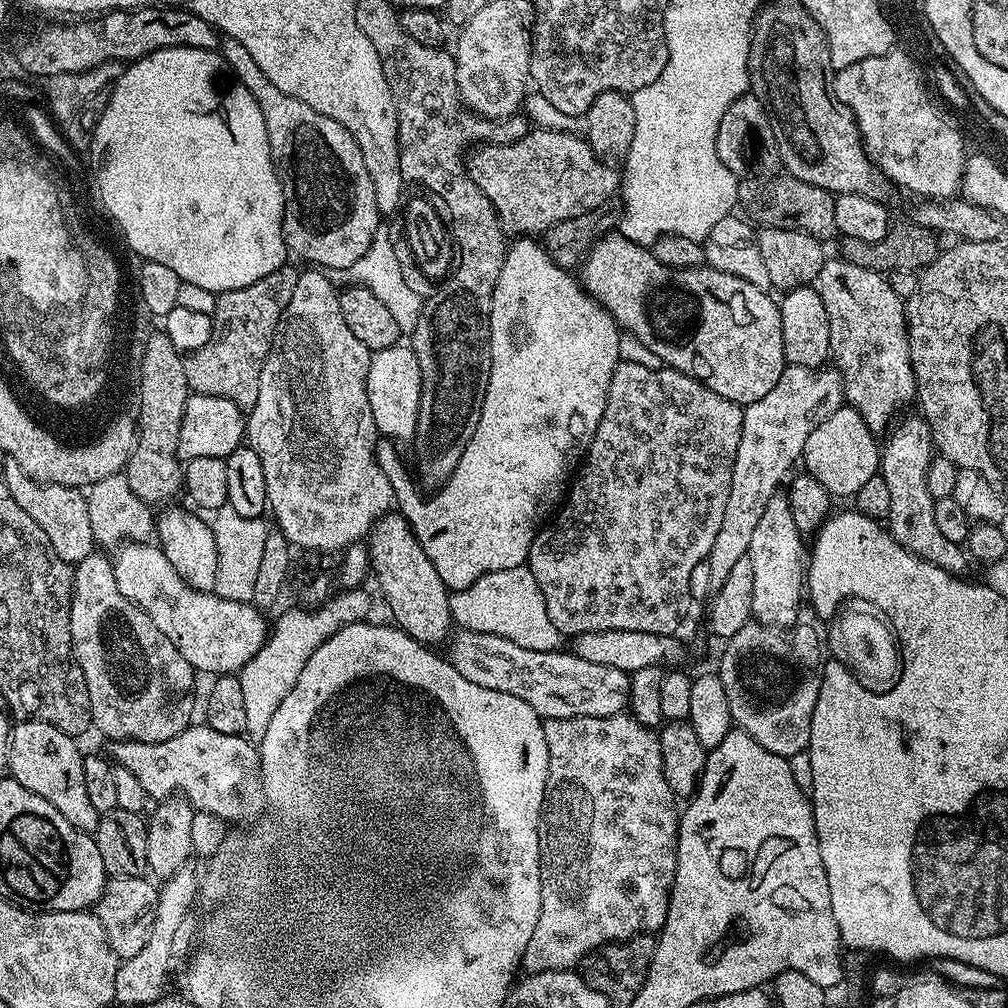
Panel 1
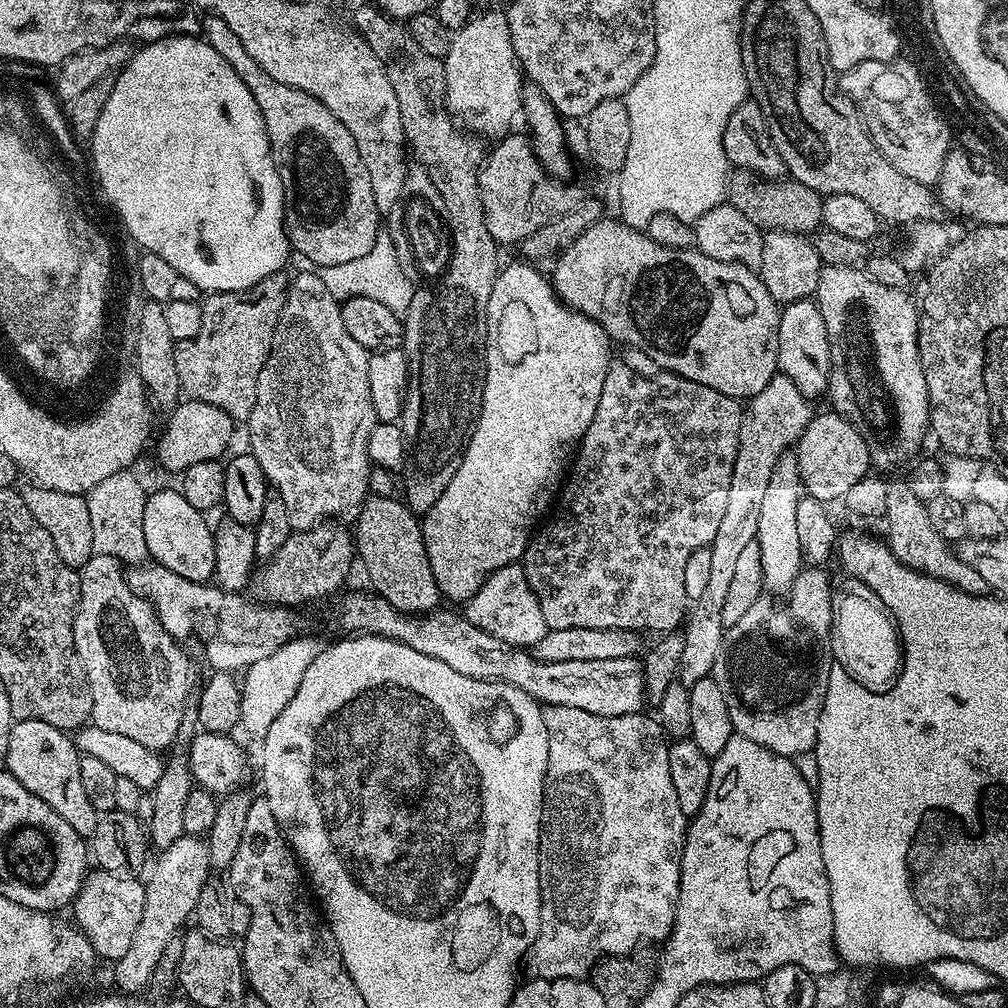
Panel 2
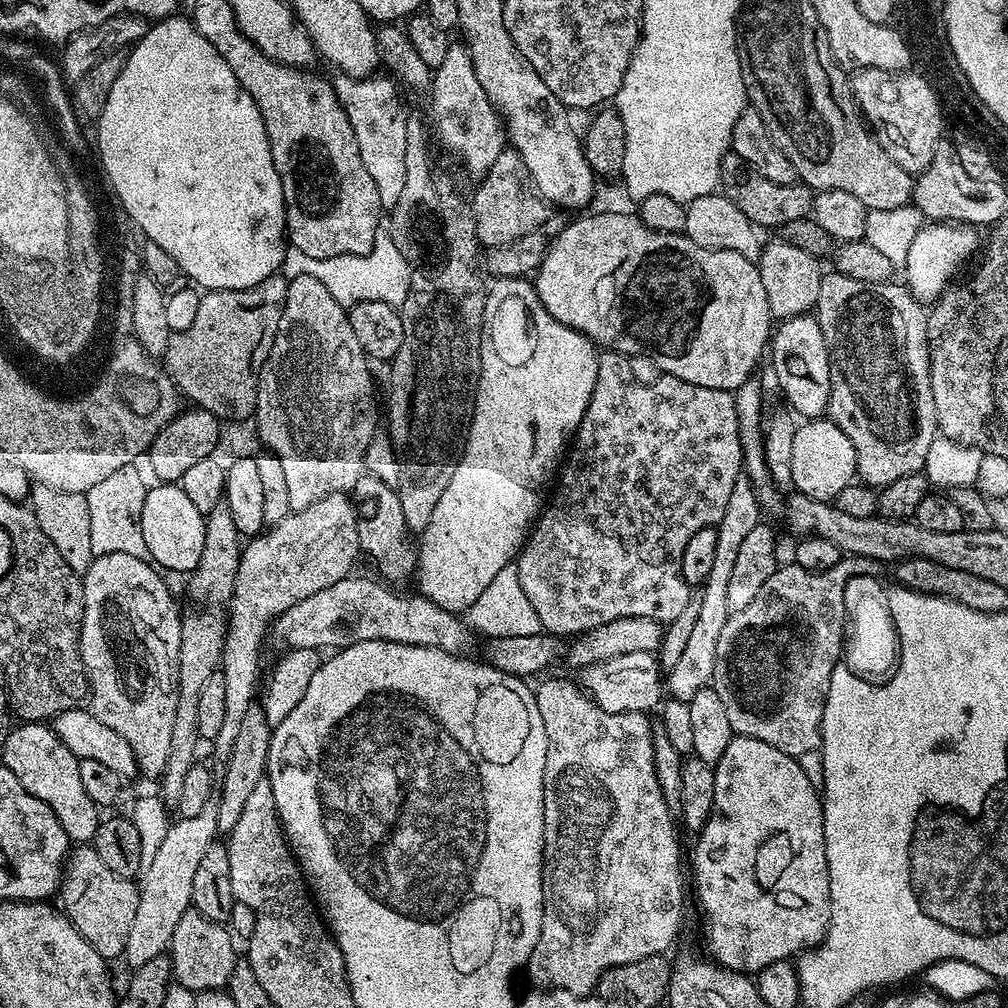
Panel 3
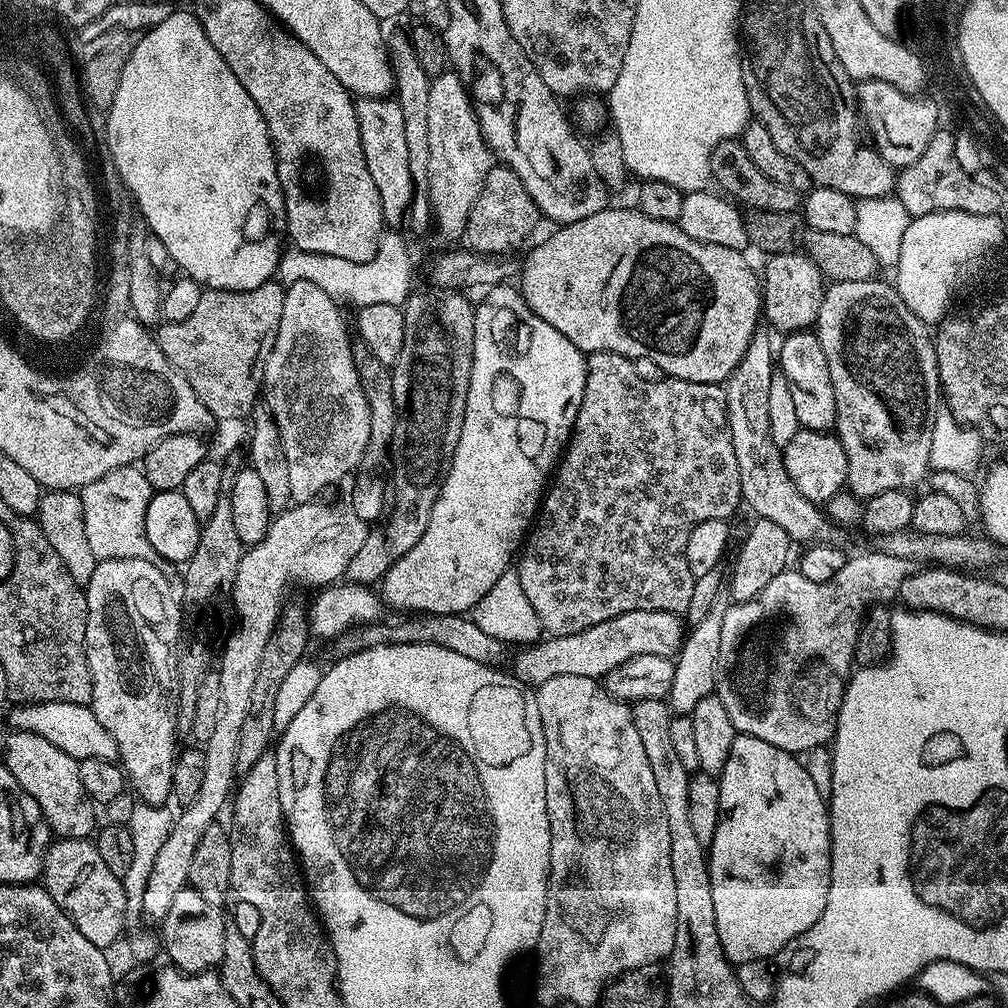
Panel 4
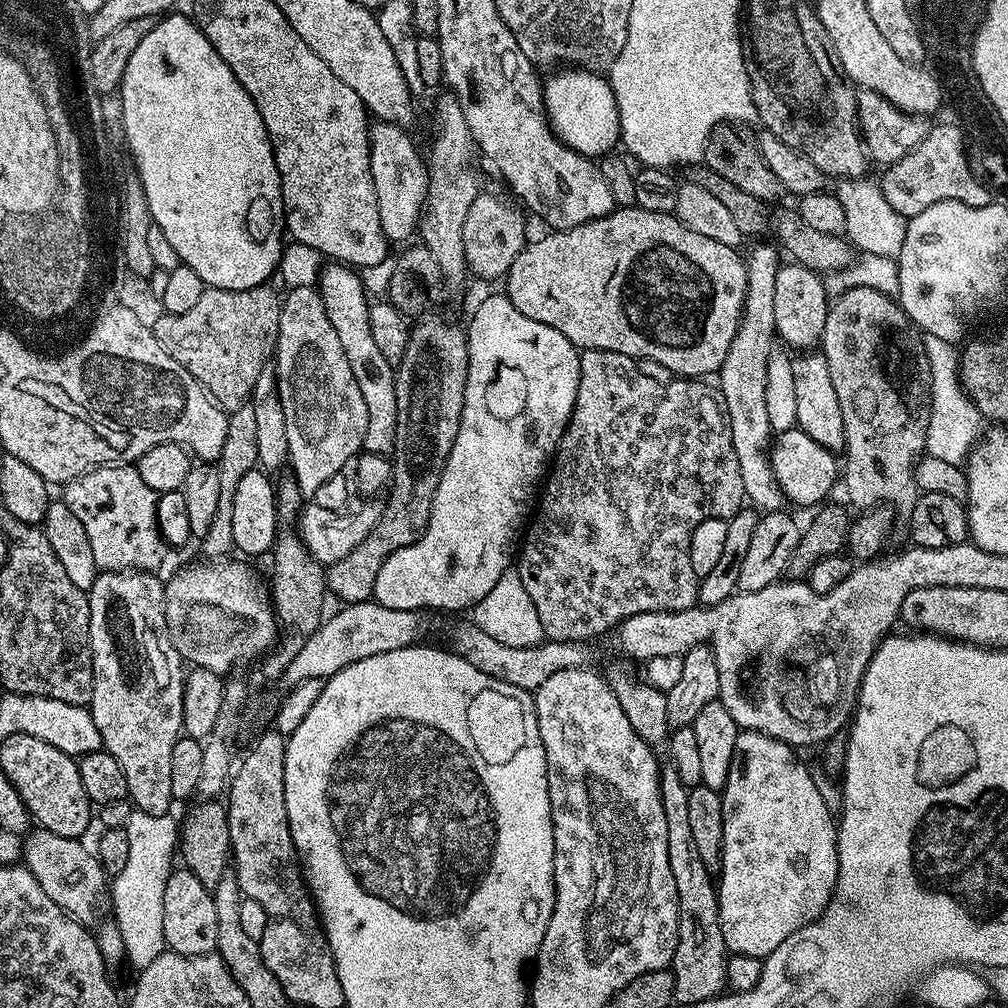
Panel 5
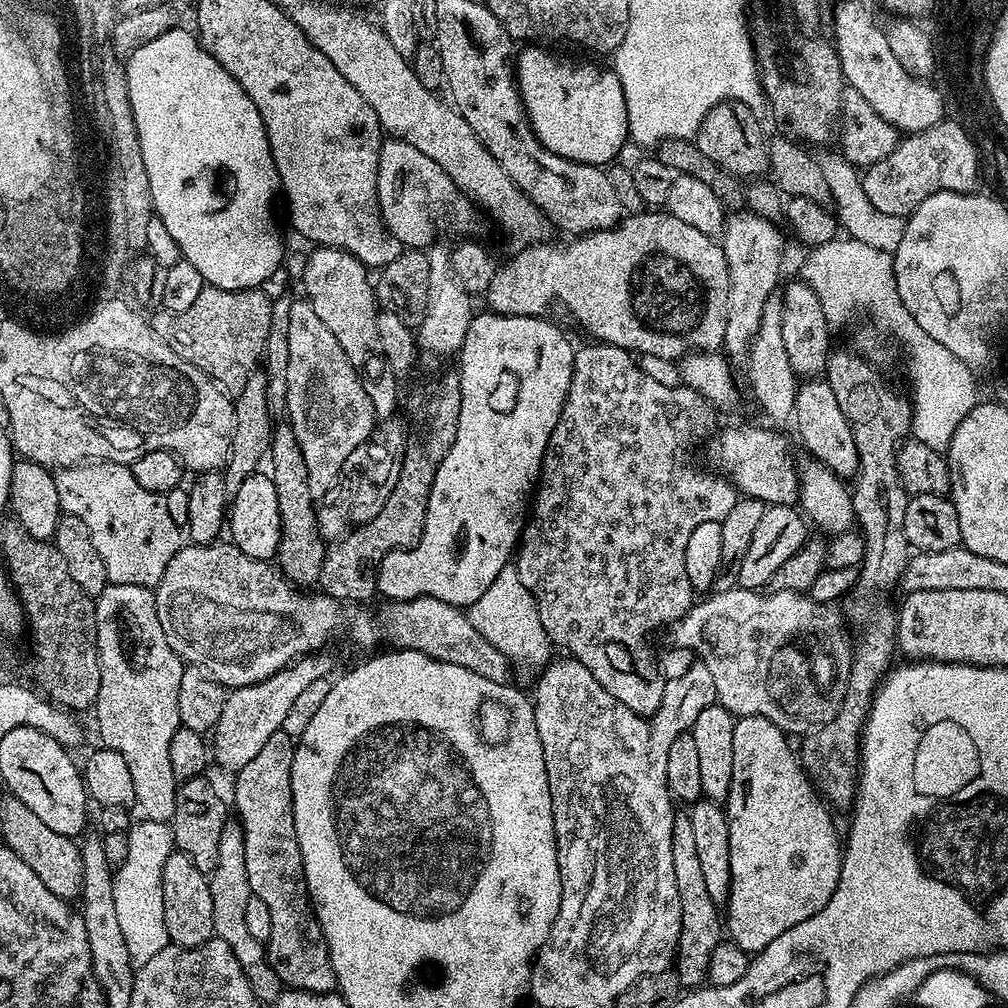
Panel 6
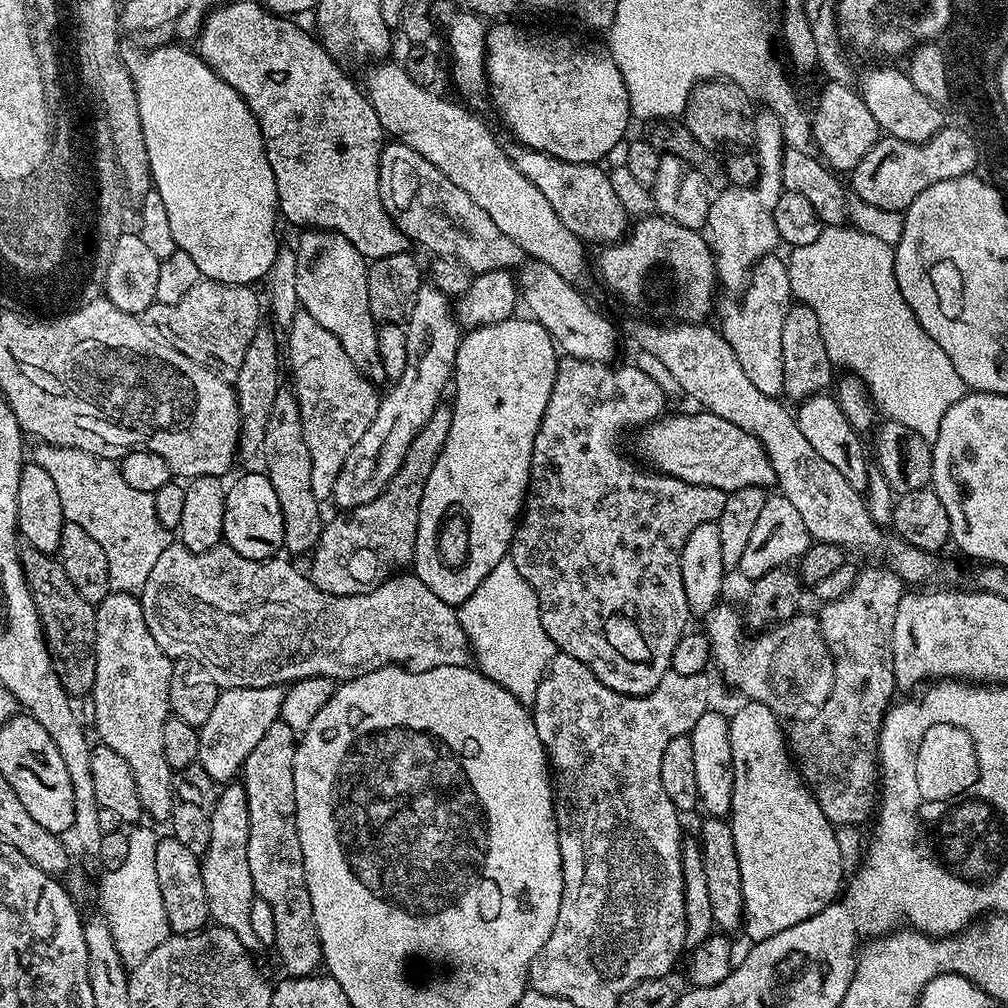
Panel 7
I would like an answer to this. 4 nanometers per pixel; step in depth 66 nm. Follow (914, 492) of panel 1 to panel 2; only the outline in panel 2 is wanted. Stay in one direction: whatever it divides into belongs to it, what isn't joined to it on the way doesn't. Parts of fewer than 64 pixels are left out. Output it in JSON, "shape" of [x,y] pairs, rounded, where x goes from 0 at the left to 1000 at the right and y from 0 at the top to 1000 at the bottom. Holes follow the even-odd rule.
{"shape":[[[885,476],[881,481],[883,491],[880,494],[879,502],[881,510],[879,513],[879,521],[881,520],[881,533],[879,539],[885,545],[891,555],[899,561],[900,563],[906,563],[908,567],[918,567],[921,571],[926,571],[932,575],[937,575],[940,579],[944,579],[950,585],[962,587],[966,591],[979,591],[982,584],[978,573],[974,573],[974,569],[970,569],[970,565],[965,565],[963,562],[958,562],[958,558],[954,558],[954,554],[948,552],[947,543],[941,537],[935,534],[935,530],[931,530],[931,526],[927,526],[927,522],[923,522],[923,510],[918,497],[911,494],[911,490],[907,490],[904,479],[893,476]]]}

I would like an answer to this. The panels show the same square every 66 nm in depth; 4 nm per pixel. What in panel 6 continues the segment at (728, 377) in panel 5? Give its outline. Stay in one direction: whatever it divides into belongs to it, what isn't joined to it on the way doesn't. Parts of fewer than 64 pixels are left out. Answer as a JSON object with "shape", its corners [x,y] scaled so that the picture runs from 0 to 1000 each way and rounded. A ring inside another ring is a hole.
{"shape":[[[743,208],[727,209],[719,217],[716,245],[724,272],[722,318],[716,342],[723,358],[741,358],[746,336],[756,315],[756,308],[764,296],[766,281],[774,274],[778,262],[778,234],[771,223]]]}

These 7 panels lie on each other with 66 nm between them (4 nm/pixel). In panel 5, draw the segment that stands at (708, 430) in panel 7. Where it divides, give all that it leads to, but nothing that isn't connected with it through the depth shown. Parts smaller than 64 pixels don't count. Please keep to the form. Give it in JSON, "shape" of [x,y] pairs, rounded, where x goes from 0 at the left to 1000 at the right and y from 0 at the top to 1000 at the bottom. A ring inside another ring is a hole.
{"shape":[[[788,424],[773,430],[764,441],[762,457],[766,459],[768,474],[773,478],[783,501],[791,500],[794,504],[809,505],[824,493],[821,491],[828,480],[830,483],[830,453],[821,444],[808,438],[808,435],[804,435],[804,431],[800,431],[795,425]]]}

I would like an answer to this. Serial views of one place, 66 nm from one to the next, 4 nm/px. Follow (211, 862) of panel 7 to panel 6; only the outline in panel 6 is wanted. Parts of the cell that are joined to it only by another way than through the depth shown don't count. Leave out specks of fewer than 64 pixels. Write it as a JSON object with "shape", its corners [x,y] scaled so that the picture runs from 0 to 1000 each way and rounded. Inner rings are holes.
{"shape":[[[227,813],[222,818],[220,832],[216,835],[216,851],[212,863],[206,869],[206,878],[208,891],[212,895],[213,932],[224,935],[224,938],[232,942],[232,950],[236,950],[236,958],[240,958],[240,966],[244,974],[248,974],[255,990],[264,998],[273,997],[280,983],[278,971],[266,957],[264,938],[256,935],[256,931],[248,931],[248,922],[244,920],[244,895],[248,895],[251,887],[248,871],[244,871],[244,839],[237,813]]]}

